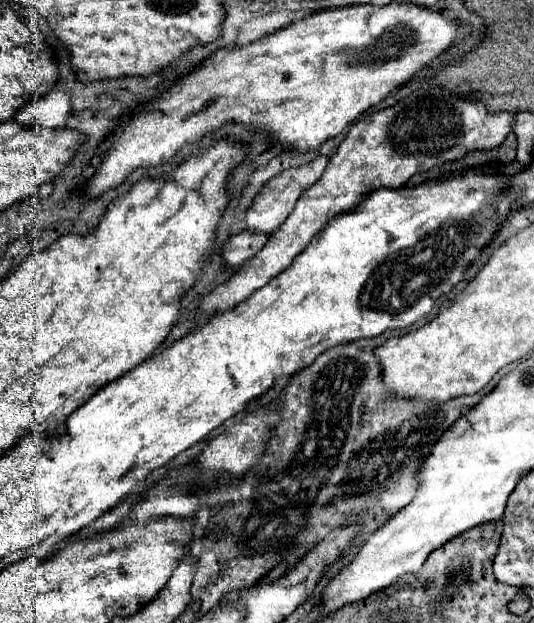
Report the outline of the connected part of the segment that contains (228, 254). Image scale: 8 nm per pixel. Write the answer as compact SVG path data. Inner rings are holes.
M241 232L233 236L221 250L221 258L225 266L241 266L249 258L253 258L261 246L267 242L267 234L251 234L251 232Z

